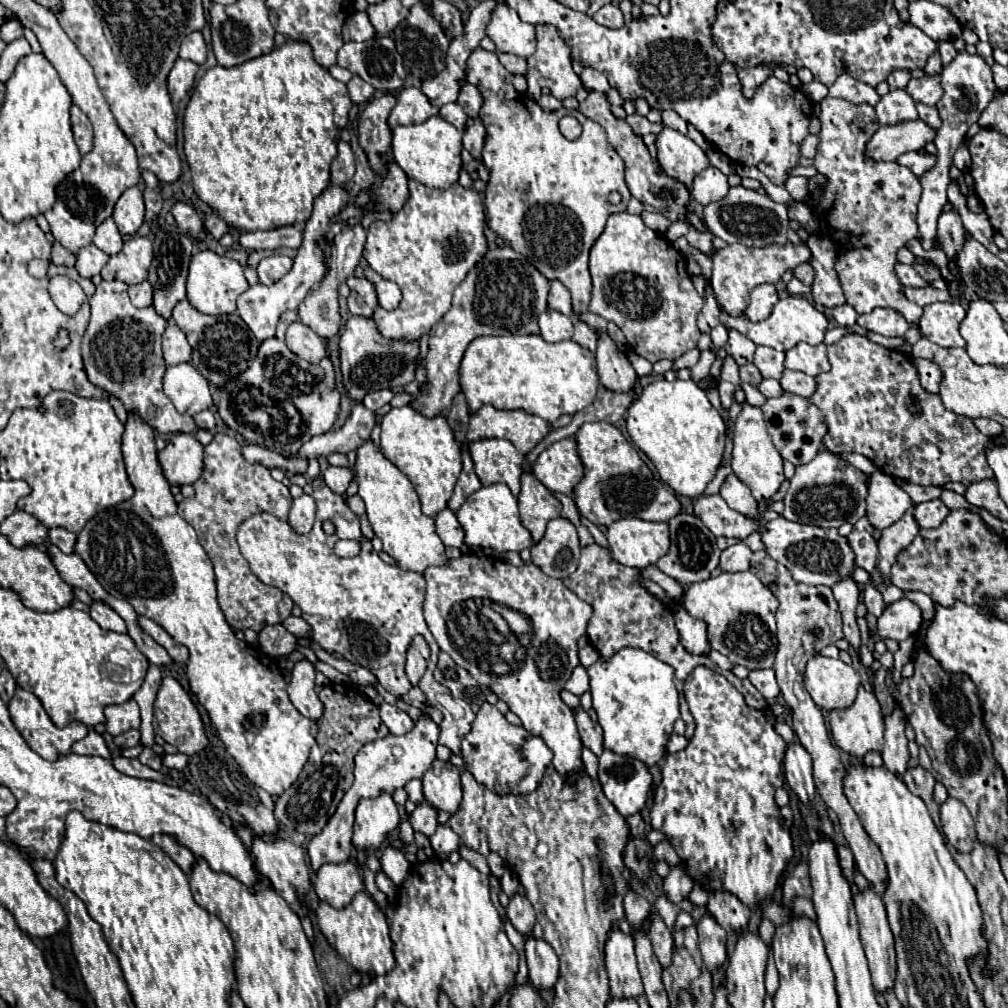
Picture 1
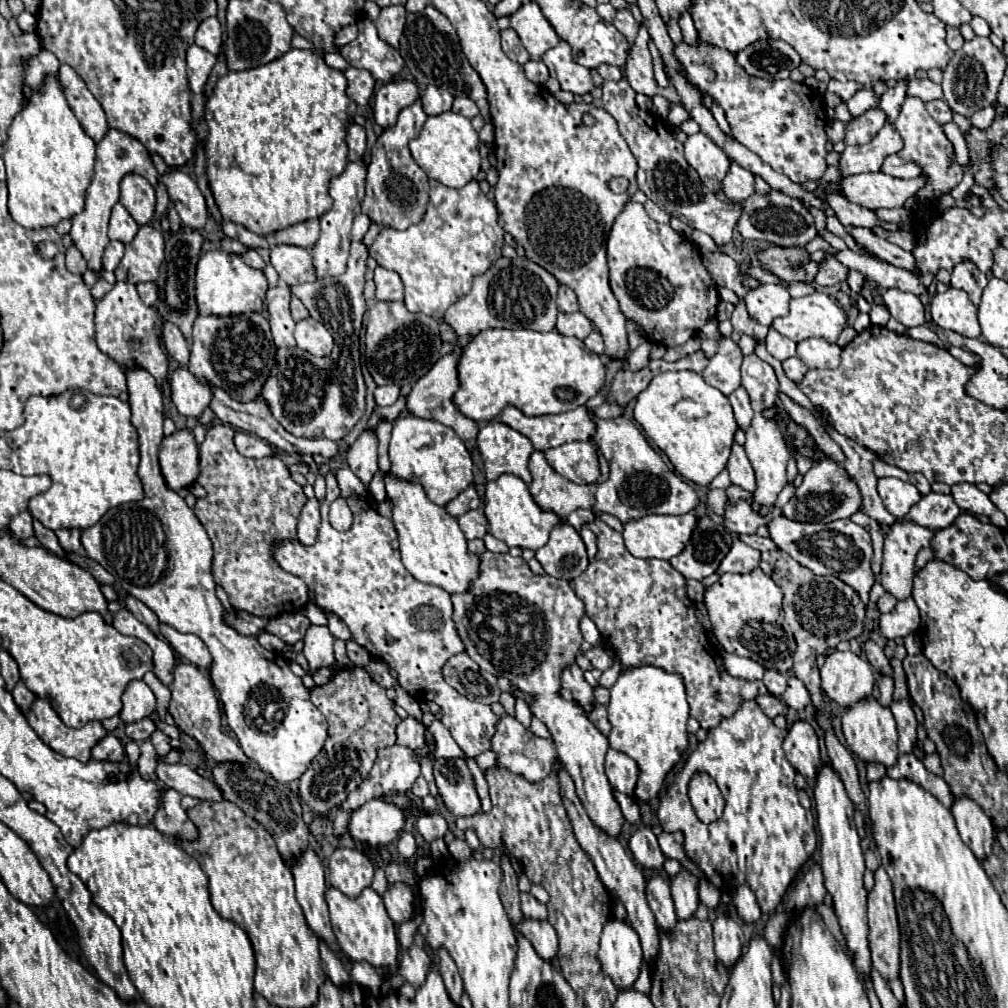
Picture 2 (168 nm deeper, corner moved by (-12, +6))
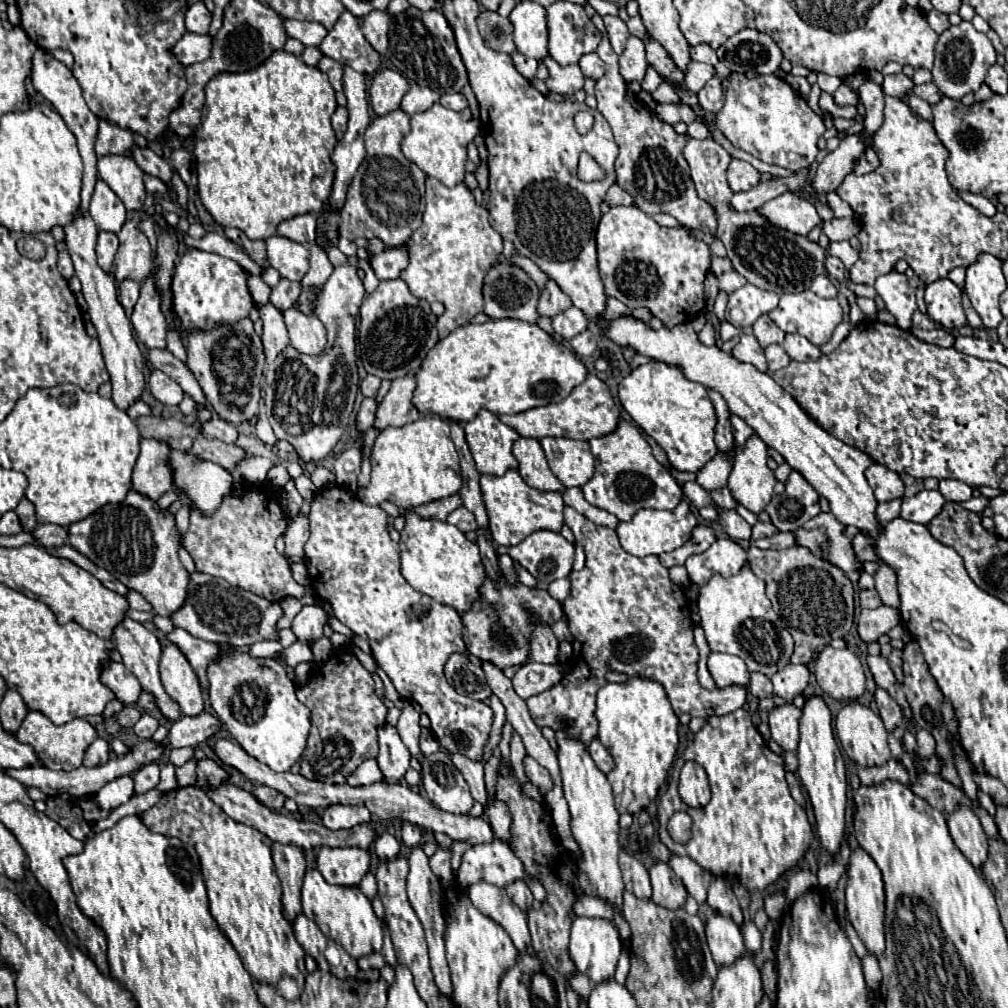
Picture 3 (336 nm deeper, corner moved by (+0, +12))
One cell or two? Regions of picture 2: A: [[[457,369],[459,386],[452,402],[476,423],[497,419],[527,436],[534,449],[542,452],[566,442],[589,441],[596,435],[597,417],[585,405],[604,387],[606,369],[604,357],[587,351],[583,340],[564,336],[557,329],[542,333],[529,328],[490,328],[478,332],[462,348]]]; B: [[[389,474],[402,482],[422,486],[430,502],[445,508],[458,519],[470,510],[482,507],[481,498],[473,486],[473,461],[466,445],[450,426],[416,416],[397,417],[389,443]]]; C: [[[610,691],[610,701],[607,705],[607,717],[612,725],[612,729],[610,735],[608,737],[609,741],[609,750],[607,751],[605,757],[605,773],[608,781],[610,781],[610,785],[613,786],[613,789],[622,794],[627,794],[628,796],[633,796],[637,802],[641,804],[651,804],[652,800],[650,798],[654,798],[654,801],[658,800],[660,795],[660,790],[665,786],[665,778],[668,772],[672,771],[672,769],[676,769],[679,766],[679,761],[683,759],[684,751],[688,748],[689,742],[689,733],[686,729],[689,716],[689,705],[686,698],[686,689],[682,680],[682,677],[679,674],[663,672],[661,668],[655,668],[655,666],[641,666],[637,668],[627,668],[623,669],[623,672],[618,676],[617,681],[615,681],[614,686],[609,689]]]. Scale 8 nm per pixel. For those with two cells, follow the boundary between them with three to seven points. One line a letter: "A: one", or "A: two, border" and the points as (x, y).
A: two, border (584, 405), (562, 413), (533, 416), (525, 415), (517, 407), (508, 405), (497, 419)
B: two, border (472, 485), (466, 487), (442, 506)
C: two, border (609, 747), (627, 754), (636, 764), (638, 772), (633, 787), (633, 795)

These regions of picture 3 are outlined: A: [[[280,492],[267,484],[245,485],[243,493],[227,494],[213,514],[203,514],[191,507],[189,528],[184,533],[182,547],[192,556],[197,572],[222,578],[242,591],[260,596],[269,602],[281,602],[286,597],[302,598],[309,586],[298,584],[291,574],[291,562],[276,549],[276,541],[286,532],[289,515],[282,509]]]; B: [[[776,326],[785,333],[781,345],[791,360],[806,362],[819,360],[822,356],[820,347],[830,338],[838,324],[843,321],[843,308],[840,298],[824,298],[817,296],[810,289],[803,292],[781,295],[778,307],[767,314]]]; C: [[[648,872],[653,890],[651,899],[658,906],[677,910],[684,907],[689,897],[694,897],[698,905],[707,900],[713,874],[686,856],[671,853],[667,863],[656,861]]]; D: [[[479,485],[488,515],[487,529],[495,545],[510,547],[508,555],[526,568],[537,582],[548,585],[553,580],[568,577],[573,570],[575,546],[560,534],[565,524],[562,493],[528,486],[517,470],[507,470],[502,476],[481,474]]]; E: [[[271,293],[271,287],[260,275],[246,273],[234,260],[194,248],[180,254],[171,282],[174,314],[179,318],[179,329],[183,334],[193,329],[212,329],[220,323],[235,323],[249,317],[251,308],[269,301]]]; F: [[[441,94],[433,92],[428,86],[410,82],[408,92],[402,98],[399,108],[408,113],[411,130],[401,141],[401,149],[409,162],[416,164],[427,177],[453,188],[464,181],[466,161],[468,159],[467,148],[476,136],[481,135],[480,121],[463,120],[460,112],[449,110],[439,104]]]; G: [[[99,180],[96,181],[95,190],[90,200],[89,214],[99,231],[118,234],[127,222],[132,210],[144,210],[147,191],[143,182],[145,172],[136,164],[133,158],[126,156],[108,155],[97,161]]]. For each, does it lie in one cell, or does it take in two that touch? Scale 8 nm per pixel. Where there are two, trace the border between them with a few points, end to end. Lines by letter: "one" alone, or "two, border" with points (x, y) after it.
A: one
B: two, border (785, 333), (799, 333), (819, 347)
C: two, border (667, 862), (667, 865), (682, 882), (689, 896)
D: two, border (559, 532), (551, 529), (537, 529), (510, 547)
E: two, border (248, 274), (247, 284), (255, 304)
F: two, border (438, 103), (436, 102), (422, 111), (417, 111), (411, 116)
G: two, border (99, 179), (122, 202), (128, 213)

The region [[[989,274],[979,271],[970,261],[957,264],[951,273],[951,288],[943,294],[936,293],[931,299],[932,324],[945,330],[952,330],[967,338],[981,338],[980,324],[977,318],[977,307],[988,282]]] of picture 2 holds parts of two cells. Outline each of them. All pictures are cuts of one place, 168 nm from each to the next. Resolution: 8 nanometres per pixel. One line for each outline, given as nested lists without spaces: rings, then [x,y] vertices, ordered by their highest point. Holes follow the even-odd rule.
[[[970,261],[957,264],[951,273],[951,287],[966,292],[974,306],[980,305],[982,293],[988,282],[989,274],[979,271]]]
[[[951,287],[943,294],[936,293],[931,299],[931,312],[934,326],[967,338],[981,338],[977,306],[971,303],[966,292]]]

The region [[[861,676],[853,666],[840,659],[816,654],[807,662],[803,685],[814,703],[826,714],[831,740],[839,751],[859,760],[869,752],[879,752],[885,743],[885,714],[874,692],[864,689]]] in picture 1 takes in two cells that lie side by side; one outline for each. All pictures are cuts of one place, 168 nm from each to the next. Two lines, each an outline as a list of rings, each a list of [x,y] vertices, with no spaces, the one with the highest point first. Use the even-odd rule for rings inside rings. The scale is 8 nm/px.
[[[821,654],[807,662],[803,677],[804,689],[824,713],[852,706],[860,681],[853,666]]]
[[[860,685],[856,698],[849,708],[836,709],[827,712],[828,729],[831,740],[839,751],[844,751],[859,760],[869,752],[879,752],[885,743],[885,714],[874,692],[870,692]]]

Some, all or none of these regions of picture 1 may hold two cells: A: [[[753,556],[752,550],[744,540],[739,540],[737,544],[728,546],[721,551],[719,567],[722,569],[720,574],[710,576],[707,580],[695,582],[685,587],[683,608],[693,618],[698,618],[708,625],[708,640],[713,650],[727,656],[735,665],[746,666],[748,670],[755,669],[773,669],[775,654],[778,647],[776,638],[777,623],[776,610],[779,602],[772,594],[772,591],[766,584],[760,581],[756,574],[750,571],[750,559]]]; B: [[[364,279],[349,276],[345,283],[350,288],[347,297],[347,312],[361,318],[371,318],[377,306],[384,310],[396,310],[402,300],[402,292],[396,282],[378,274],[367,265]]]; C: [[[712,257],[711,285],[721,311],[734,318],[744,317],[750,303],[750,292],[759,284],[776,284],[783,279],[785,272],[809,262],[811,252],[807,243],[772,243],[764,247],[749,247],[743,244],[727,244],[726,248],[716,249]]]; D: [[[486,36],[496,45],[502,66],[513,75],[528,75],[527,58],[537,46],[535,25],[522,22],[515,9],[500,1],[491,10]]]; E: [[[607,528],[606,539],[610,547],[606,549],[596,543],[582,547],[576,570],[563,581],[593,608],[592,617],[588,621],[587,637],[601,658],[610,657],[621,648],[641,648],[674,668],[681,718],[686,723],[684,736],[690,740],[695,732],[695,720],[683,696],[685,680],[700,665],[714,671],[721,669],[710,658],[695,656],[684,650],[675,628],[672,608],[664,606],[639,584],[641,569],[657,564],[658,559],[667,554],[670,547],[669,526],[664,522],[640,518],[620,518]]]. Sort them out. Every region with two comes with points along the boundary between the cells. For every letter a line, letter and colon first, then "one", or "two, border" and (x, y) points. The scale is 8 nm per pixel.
A: two, border (749, 569), (733, 572), (722, 571)
B: two, border (364, 279), (372, 286), (379, 305)
C: one
D: two, border (498, 53), (513, 53), (526, 59)
E: two, border (609, 548), (611, 556), (618, 562), (640, 569)

